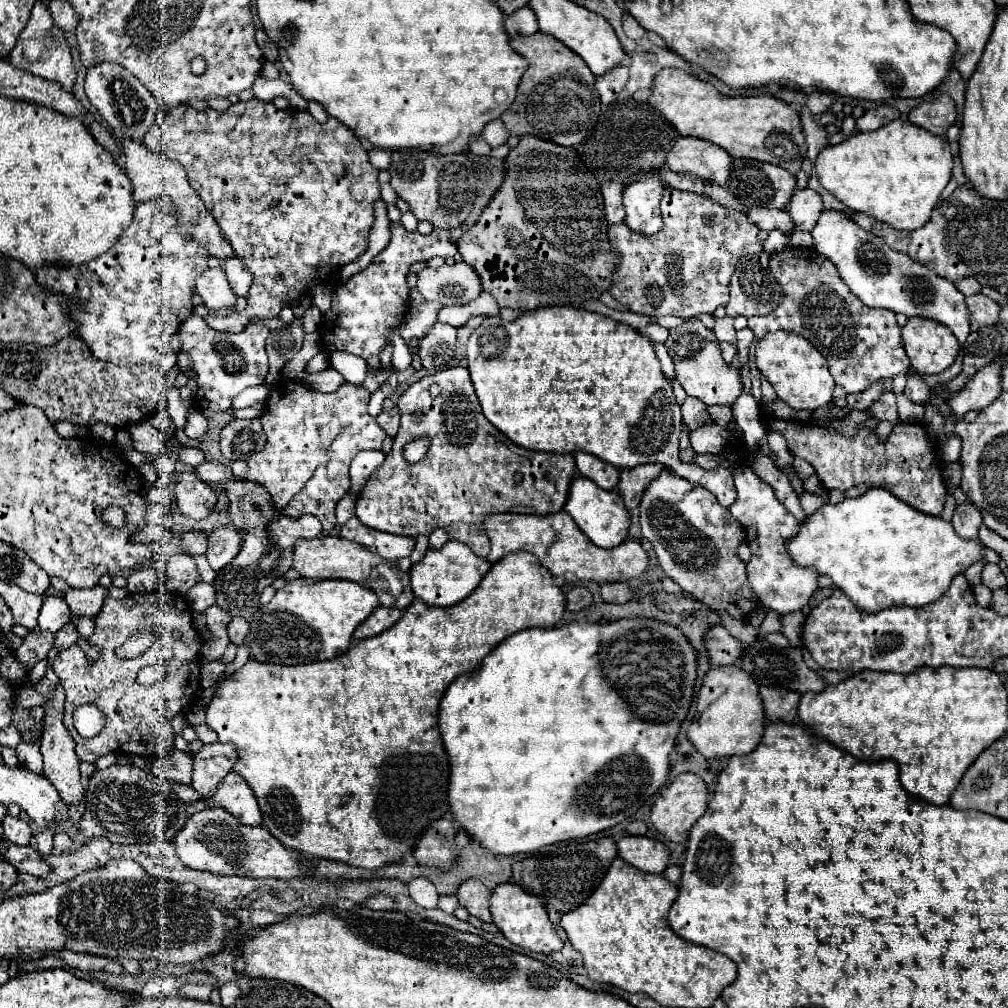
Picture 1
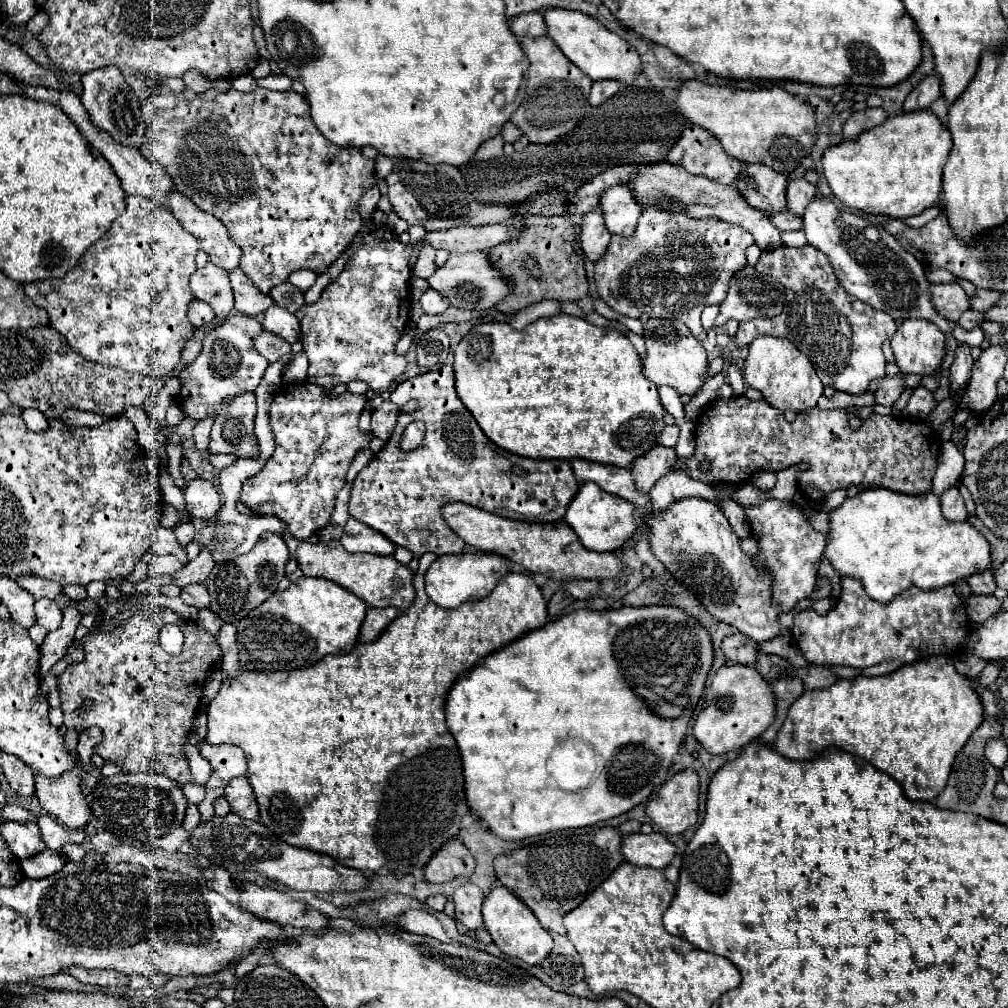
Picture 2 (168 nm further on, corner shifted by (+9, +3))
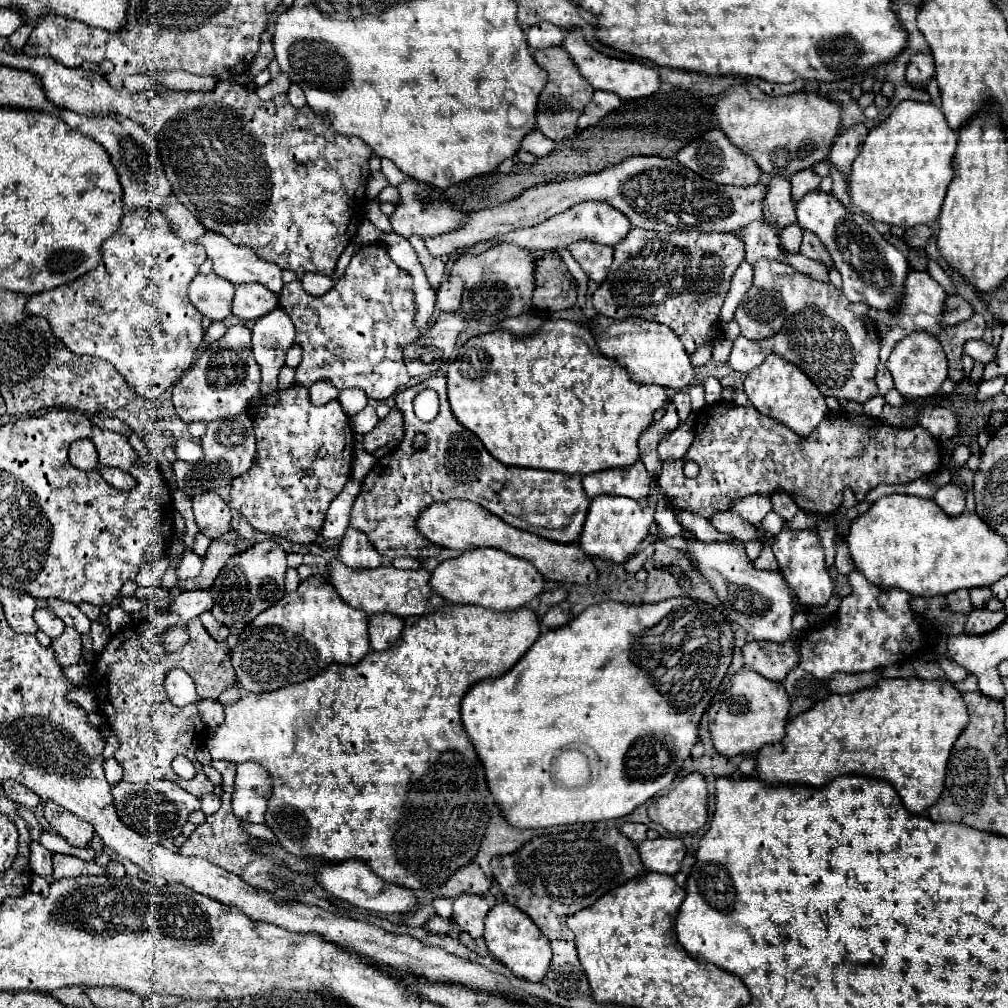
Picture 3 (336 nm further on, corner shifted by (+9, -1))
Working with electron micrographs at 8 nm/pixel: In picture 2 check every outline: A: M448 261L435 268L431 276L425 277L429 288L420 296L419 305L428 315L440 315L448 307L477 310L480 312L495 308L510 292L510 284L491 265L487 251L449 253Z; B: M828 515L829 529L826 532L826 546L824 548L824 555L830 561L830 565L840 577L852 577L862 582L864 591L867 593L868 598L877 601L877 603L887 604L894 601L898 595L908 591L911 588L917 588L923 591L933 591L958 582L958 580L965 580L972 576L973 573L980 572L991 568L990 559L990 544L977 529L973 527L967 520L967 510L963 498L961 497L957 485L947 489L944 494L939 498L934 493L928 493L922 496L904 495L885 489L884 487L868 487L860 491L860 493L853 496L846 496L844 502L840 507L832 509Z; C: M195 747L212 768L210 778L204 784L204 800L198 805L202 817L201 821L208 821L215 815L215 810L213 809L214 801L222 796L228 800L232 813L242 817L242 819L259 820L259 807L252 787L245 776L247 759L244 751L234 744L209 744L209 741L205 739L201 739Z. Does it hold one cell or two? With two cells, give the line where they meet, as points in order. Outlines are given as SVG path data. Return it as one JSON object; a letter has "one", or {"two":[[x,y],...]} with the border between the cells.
{"A":{"two":[[429,288],[437,290],[450,305]]},"B":{"two":[[939,498],[941,513],[948,520],[951,522],[966,520]]},"C":{"two":[[244,776],[235,776],[225,786],[224,795]]}}

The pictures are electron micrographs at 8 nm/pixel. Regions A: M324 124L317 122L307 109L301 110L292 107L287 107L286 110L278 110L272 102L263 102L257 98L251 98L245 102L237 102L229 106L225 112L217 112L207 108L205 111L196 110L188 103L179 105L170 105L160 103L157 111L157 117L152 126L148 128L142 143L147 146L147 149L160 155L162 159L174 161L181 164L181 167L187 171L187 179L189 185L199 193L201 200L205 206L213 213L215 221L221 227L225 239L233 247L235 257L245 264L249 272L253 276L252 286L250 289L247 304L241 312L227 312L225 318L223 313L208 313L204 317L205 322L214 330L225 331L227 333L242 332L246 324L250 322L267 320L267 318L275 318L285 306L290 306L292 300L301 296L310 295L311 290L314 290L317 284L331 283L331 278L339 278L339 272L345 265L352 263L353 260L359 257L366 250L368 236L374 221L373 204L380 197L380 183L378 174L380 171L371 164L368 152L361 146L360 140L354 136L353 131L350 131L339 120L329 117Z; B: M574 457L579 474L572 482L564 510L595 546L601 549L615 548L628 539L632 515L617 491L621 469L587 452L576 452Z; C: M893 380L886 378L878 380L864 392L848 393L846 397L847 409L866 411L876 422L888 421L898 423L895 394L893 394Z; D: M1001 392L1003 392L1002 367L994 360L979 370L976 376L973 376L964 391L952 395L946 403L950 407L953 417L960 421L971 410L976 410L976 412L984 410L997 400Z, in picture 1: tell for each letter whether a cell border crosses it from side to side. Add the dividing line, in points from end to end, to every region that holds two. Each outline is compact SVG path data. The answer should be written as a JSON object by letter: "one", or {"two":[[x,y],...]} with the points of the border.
{"A":"one","B":{"two":[[579,474],[588,477],[604,489],[616,490]]},"C":{"two":[[892,393],[886,390],[866,411]]},"D":"one"}

